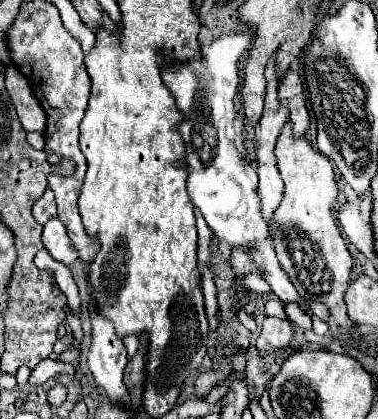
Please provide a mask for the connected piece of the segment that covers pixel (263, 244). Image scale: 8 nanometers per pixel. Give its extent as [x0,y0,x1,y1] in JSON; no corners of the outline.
[162,31,330,335]

